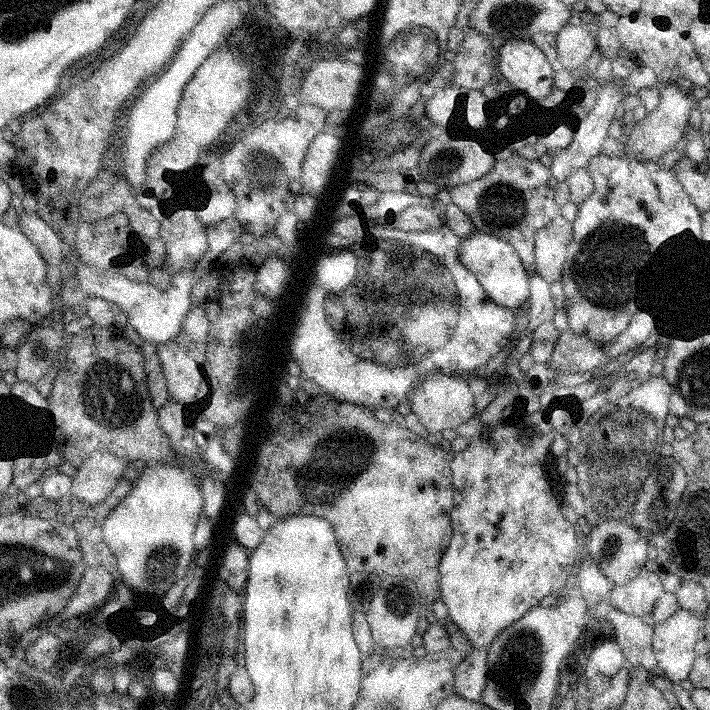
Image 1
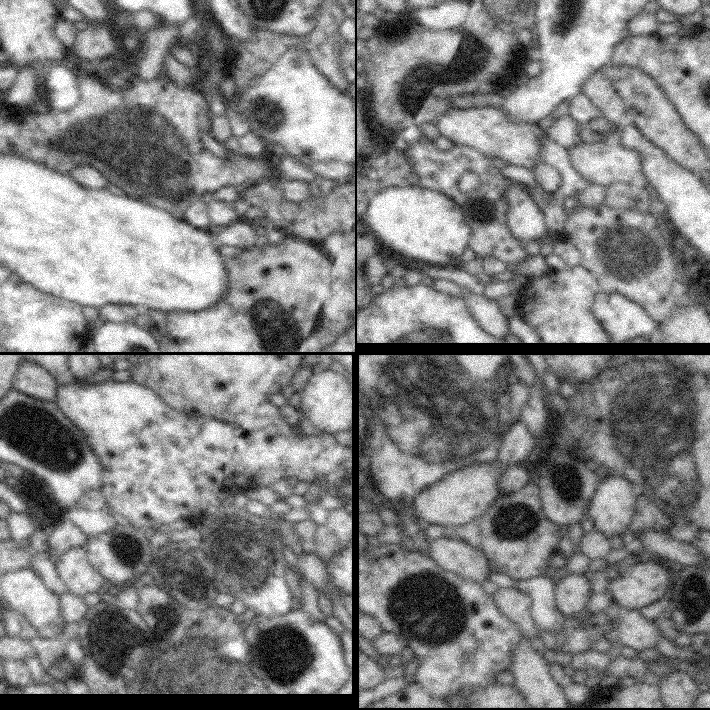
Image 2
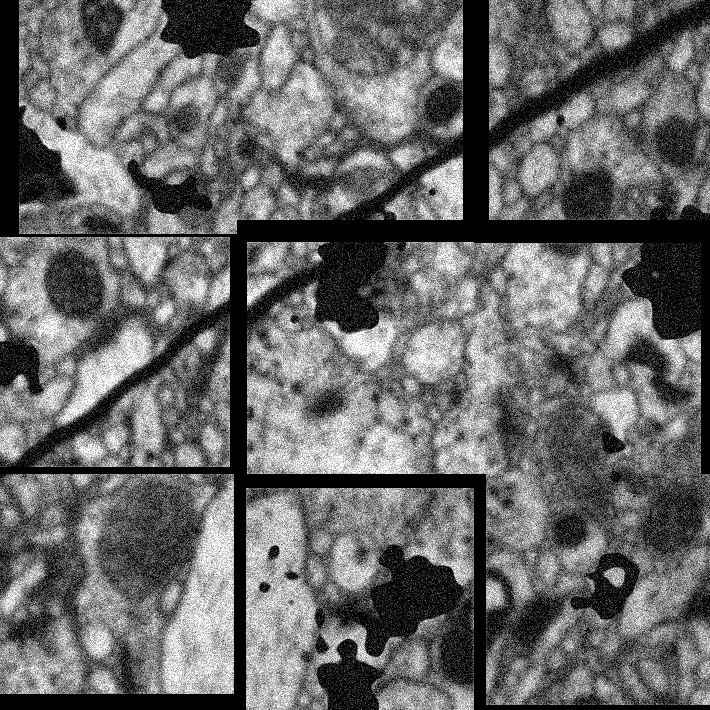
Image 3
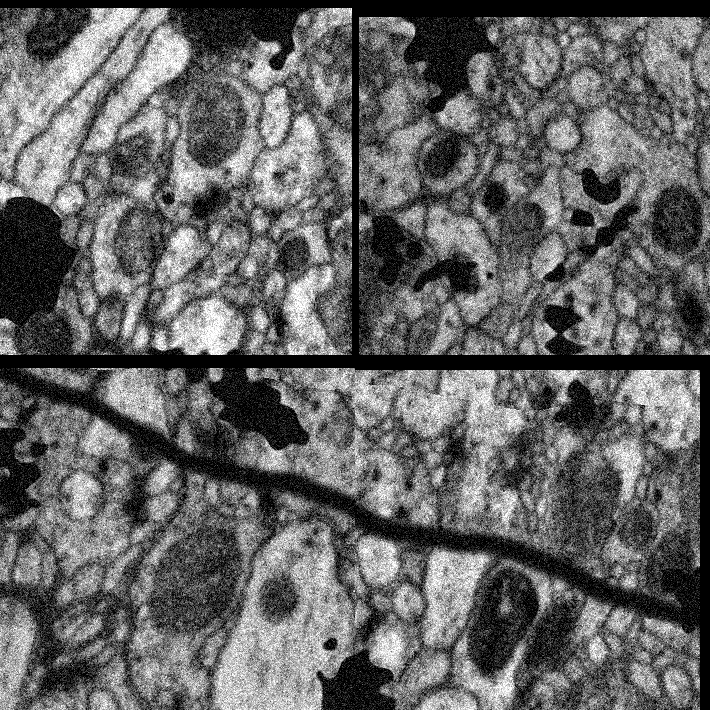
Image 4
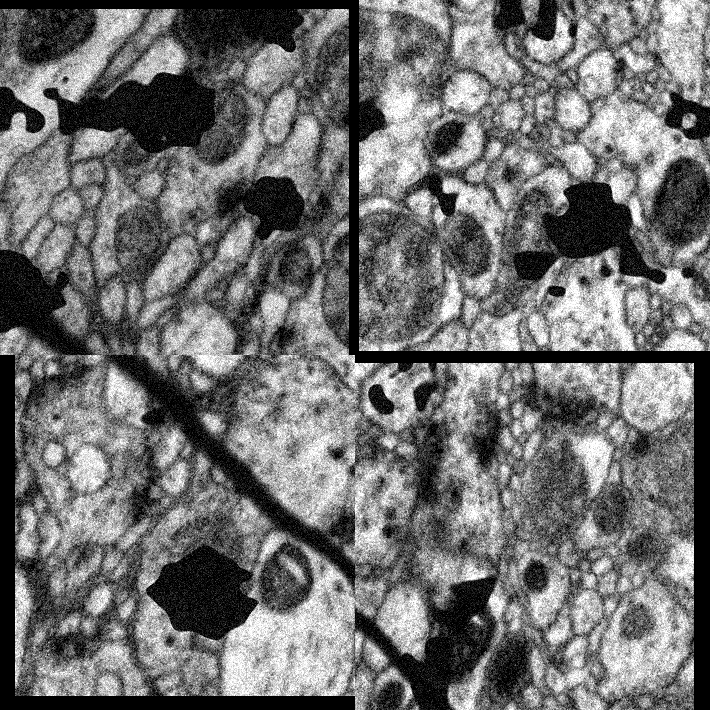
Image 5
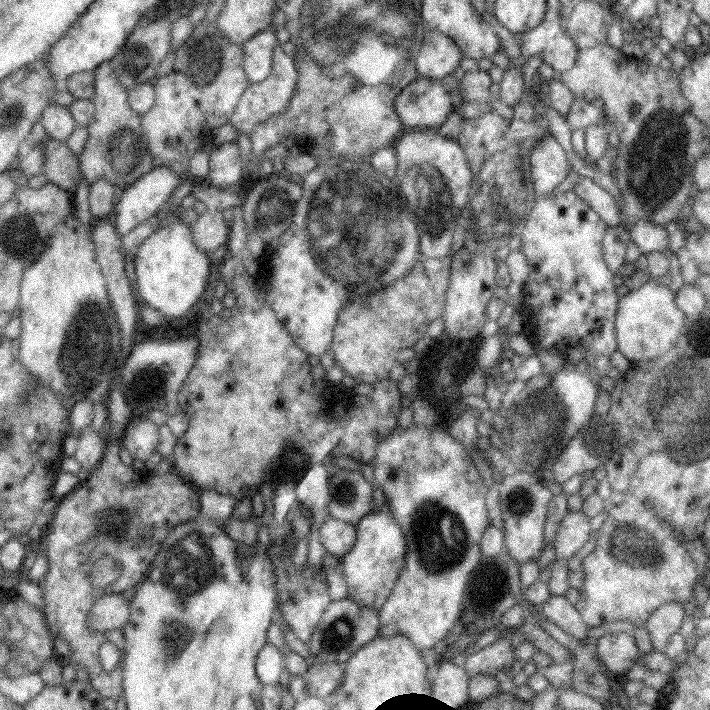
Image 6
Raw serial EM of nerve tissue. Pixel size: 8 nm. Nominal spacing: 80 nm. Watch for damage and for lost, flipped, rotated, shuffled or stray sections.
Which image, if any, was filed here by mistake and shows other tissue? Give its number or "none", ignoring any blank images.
none

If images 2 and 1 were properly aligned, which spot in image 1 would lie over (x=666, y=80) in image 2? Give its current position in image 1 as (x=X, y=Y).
(x=74, y=179)

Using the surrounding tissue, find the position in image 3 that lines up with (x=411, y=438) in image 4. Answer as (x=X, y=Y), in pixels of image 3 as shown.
(x=407, y=386)

